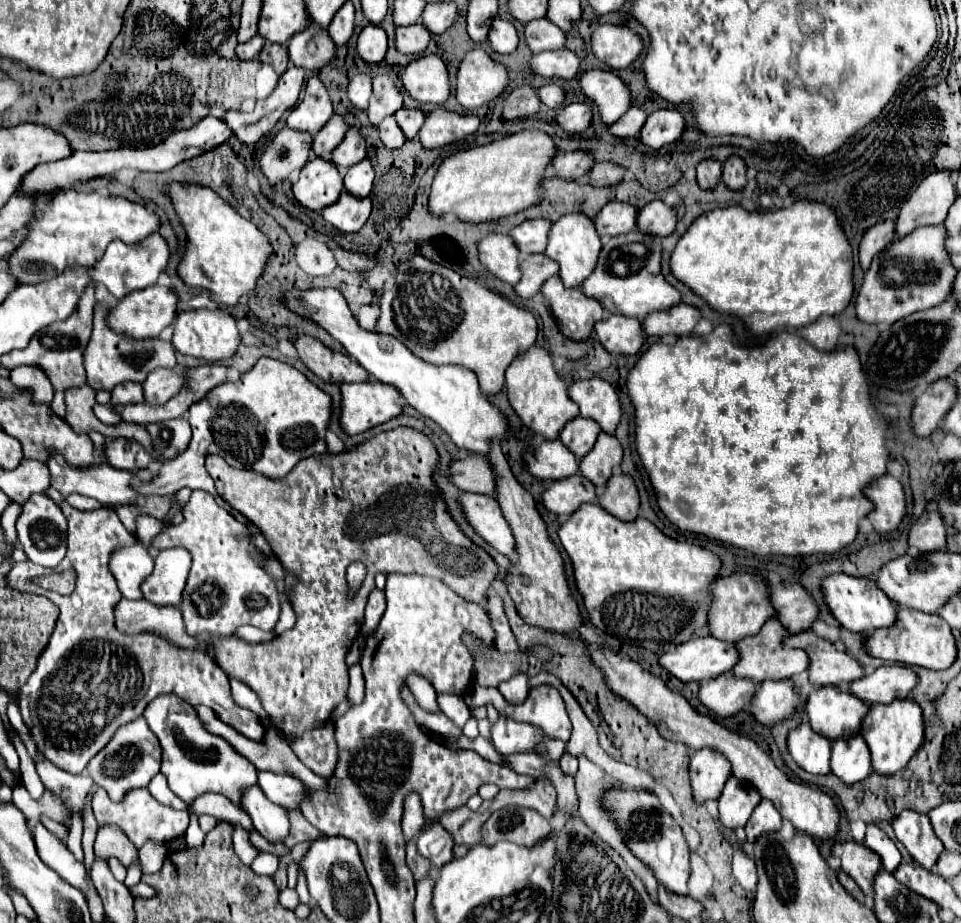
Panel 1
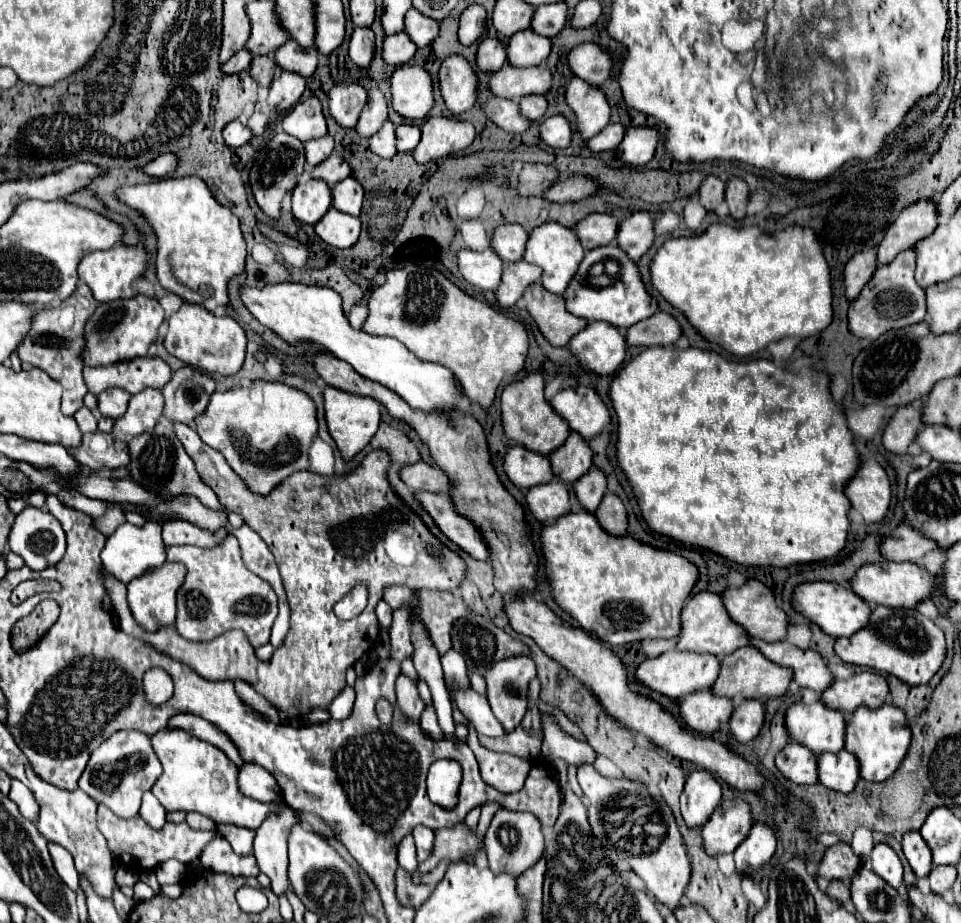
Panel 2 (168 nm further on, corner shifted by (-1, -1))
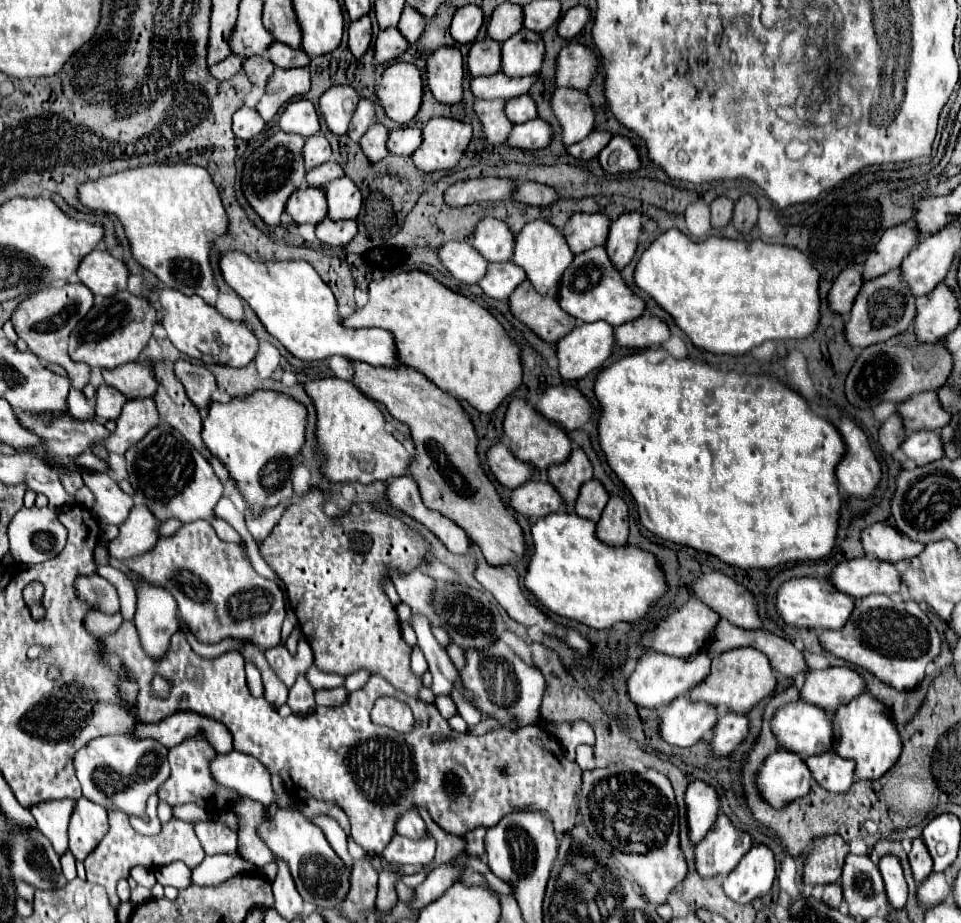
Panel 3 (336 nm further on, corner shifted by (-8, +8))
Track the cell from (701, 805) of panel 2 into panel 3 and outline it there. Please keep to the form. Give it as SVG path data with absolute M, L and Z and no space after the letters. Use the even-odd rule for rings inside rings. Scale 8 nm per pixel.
M697 779L689 783L685 793L685 803L687 803L687 821L689 821L691 839L699 843L717 819L719 795L715 787Z

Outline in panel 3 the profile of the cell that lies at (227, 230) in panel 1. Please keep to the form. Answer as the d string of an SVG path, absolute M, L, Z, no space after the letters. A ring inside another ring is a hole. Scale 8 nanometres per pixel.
M189 163L137 167L83 183L79 199L89 209L113 213L121 219L133 257L155 273L165 287L185 295L199 295L215 305L219 287L209 261L213 249L209 233L215 237L227 233L227 211L207 169Z

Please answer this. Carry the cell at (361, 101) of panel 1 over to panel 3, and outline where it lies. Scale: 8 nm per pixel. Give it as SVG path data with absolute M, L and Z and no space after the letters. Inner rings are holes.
M333 85L323 93L323 97L319 99L319 111L333 133L347 133L351 113L355 113L355 105L359 103L359 99L361 97L353 85Z

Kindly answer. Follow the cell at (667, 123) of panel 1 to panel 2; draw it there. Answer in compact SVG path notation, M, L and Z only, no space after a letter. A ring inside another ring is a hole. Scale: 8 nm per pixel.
M628 128L624 140L616 148L618 158L630 166L644 166L656 150L658 130L654 128Z

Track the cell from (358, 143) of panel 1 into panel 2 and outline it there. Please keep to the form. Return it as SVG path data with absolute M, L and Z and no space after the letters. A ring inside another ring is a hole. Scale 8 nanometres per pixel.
M332 154L328 160L320 162L320 166L316 166L310 172L310 176L316 180L324 180L324 182L328 182L328 186L332 186L332 184L344 180L346 176L350 176L350 172L352 170L350 170L348 162L344 158L340 158L338 154Z

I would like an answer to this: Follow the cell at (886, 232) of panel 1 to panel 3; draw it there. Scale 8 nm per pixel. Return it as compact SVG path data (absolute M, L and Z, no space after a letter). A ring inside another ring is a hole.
M849 265L839 273L835 279L831 291L829 291L829 305L835 313L847 315L851 311L851 305L863 285L863 267L861 265Z

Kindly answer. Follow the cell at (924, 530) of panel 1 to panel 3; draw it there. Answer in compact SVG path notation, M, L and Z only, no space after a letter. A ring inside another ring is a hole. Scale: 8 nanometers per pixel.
M889 521L875 523L861 533L861 543L867 553L875 555L877 559L897 563L901 559L911 559L917 557L919 551L925 549L923 543L907 539L905 533L899 533L895 525Z

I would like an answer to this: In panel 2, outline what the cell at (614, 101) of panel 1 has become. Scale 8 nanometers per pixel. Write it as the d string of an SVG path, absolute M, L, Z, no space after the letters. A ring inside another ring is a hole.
M572 78L566 86L566 104L576 116L578 132L584 140L596 136L610 120L610 106L606 96L580 78Z

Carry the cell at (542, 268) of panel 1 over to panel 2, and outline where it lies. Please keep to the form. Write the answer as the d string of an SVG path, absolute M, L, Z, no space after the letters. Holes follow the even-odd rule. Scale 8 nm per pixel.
M526 262L504 264L500 286L496 288L496 300L502 308L516 304L520 294L534 282L540 280L540 270L536 266L528 266Z

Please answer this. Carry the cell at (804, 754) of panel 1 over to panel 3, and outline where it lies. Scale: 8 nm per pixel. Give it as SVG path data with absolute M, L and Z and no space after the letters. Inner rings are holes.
M785 749L775 751L767 757L757 775L757 789L763 799L777 809L807 795L811 789L811 773L805 759Z

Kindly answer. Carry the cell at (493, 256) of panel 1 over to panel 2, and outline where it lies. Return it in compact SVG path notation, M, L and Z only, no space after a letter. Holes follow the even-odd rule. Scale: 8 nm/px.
M492 248L486 250L460 250L458 252L458 268L462 278L480 288L480 290L496 290L498 282L500 282L500 258L496 258L496 254L492 254Z

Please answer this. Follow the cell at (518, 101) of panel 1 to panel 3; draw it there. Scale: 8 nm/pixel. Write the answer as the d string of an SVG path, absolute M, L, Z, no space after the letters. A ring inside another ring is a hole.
M495 99L495 101L475 101L475 113L479 115L483 123L483 133L489 143L503 143L507 141L507 133L511 133L513 125L507 121L503 113L505 99Z

